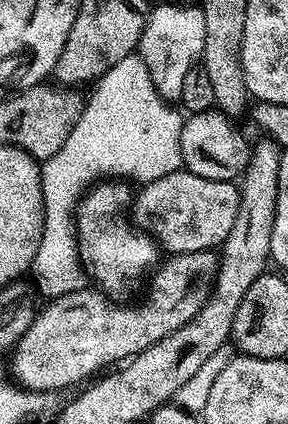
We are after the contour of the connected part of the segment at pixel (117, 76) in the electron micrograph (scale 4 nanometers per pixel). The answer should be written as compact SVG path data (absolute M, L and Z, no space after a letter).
M138 53L125 56L113 64L113 68L109 68L109 72L94 83L91 92L82 103L79 118L65 144L61 144L59 151L42 163L39 171L43 193L43 231L33 275L36 284L43 290L66 292L88 289L87 269L78 256L73 256L73 215L79 199L92 183L104 176L120 176L125 180L137 178L139 183L146 184L184 169L181 156L184 115L157 92L149 76L149 68L145 68Z

